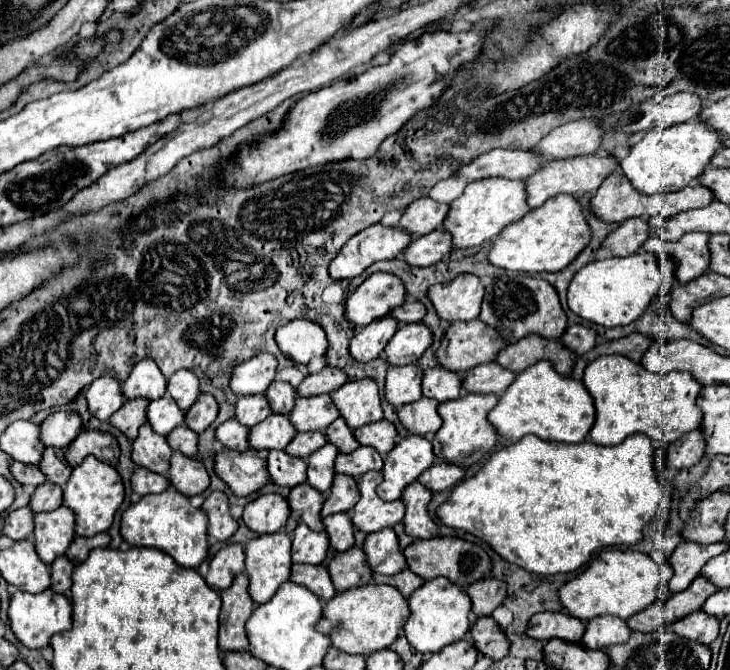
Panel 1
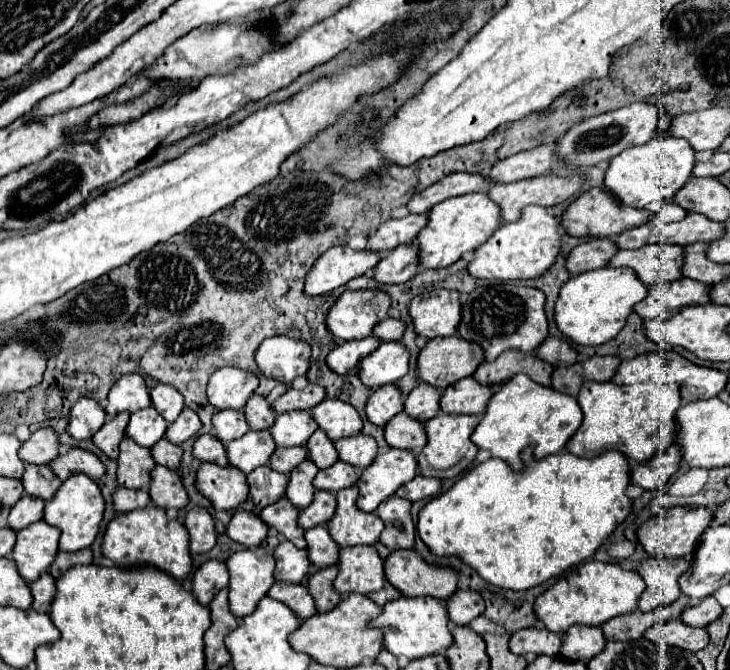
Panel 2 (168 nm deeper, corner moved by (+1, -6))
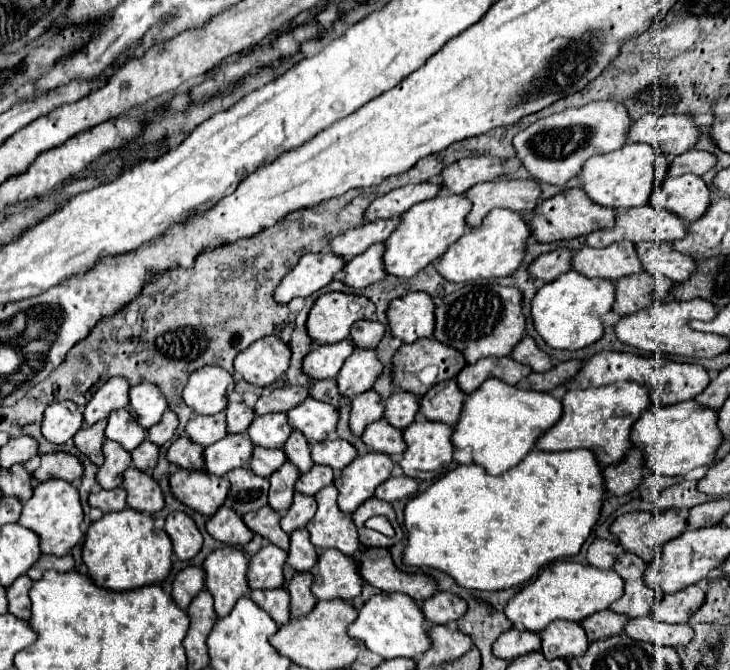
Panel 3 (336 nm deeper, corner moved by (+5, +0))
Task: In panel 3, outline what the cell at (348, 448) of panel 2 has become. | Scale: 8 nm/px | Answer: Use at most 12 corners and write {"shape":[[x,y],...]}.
{"shape":[[326,439],[310,447],[314,465],[338,471],[356,459],[344,439]]}

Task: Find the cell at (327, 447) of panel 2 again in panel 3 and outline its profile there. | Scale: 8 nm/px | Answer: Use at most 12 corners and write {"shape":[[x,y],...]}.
{"shape":[[292,431],[282,449],[286,461],[310,471],[310,445],[300,431]]}

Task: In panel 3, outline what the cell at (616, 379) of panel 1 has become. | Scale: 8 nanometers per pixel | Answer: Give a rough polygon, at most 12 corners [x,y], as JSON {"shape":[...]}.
{"shape":[[572,389],[540,451],[588,449],[600,467],[630,449],[648,389]]}

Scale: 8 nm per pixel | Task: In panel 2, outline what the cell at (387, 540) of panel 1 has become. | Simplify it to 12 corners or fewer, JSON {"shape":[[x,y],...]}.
{"shape":[[374,545],[340,549],[334,589],[368,595],[384,587]]}

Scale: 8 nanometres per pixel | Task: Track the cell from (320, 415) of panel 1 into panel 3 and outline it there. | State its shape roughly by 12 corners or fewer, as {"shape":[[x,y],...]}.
{"shape":[[286,413],[256,417],[248,437],[256,447],[278,449],[290,437]]}

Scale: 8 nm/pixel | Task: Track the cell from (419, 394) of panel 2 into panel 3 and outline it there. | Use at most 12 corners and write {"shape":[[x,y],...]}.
{"shape":[[394,391],[384,419],[406,429],[418,413],[418,397]]}

